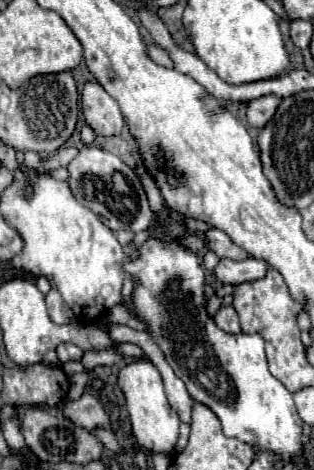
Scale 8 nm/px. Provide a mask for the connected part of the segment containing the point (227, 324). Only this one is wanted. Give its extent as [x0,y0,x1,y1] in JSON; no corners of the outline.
[215,305,241,333]

